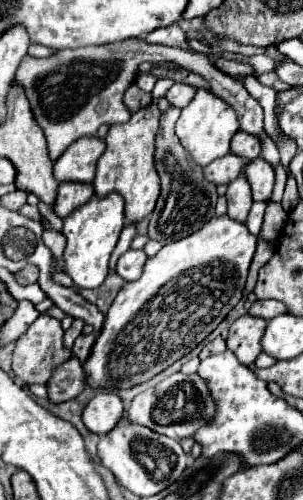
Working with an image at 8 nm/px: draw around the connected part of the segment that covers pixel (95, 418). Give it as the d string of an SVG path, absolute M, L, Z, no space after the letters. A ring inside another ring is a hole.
M98 392L84 408L82 420L94 434L108 434L124 416L124 402L114 392Z

